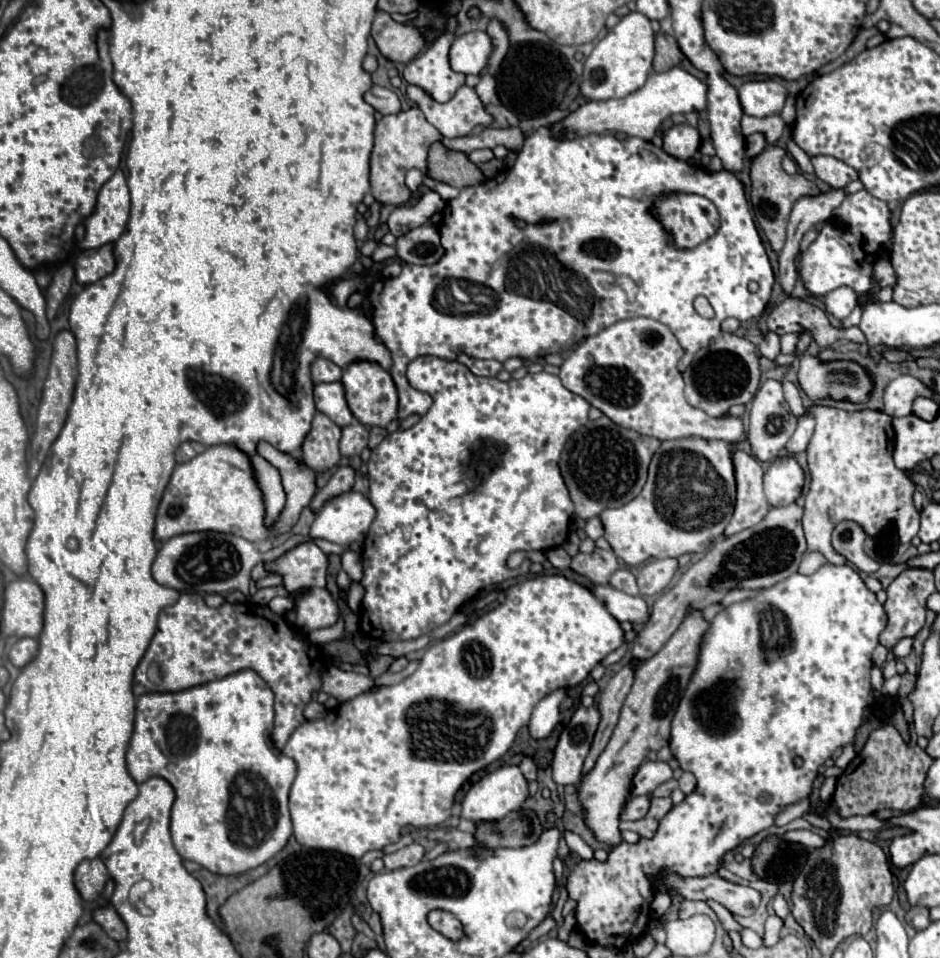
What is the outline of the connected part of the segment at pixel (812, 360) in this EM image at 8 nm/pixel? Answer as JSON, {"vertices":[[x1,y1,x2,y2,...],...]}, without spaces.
{"vertices":[[801,355,799,361,801,361,799,383,813,401,833,397,863,403,869,399,873,385,865,369,859,367,857,363,853,361,821,363,817,357,811,355]]}

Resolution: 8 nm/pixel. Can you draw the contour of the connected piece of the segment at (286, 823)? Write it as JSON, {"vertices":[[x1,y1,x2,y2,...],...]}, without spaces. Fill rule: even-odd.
{"vertices":[[241,669,233,675,227,675,223,679,215,679,203,685,195,685,177,693,145,693,137,699,137,713,135,713,135,729,133,729,133,737,131,737,131,745,127,749,127,769,131,773,131,777,137,783,147,781,149,777,157,775,167,779,175,793,177,799,173,803,173,813,171,813,171,837,175,843,175,849,179,851,179,855,183,859,195,861,201,867,219,873,219,875,237,875,237,873,245,873,253,867,263,865,267,859,271,859,273,855,277,855,285,845,287,839,291,837,293,829,291,829,291,817,289,817,289,809,287,809,287,797,289,797,289,789,293,783,293,777,297,773,295,761,291,757,285,757,283,753,277,753,275,747,271,745,271,731,273,731,273,691,271,687,253,671,253,669]]}

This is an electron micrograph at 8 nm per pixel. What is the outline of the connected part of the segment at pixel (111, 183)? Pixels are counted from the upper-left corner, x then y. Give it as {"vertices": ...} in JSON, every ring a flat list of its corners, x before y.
{"vertices":[[119,169,101,187,95,211,85,219,85,239,81,249,95,249,105,243,117,241,129,219,129,189,126,177]]}

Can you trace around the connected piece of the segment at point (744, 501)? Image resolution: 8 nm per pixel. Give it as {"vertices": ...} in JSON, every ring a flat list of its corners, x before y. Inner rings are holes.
{"vertices":[[735,449,733,463,737,477,737,501,725,535,733,535,749,525,757,525,757,521,761,521,769,509,769,503,763,495,763,469,759,461,749,453]]}

